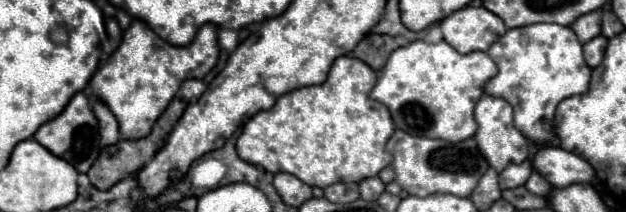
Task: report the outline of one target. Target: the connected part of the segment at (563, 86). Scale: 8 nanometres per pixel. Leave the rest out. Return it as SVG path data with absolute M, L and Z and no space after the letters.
M531 24L507 30L487 52L497 64L497 74L485 84L485 92L505 98L515 110L515 128L529 140L547 142L553 136L553 116L561 100L585 94L591 68L583 60L575 32L559 24Z

